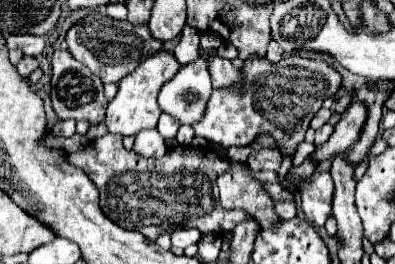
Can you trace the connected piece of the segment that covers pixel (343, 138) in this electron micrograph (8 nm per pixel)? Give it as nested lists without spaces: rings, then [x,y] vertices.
[[[358,99],[352,101],[352,105],[344,111],[342,119],[336,123],[332,137],[328,139],[328,143],[318,145],[314,151],[314,159],[318,163],[330,159],[332,155],[344,153],[346,149],[350,149],[350,145],[354,145],[358,141],[358,131],[362,131],[362,123],[366,123],[366,105],[358,103]]]

